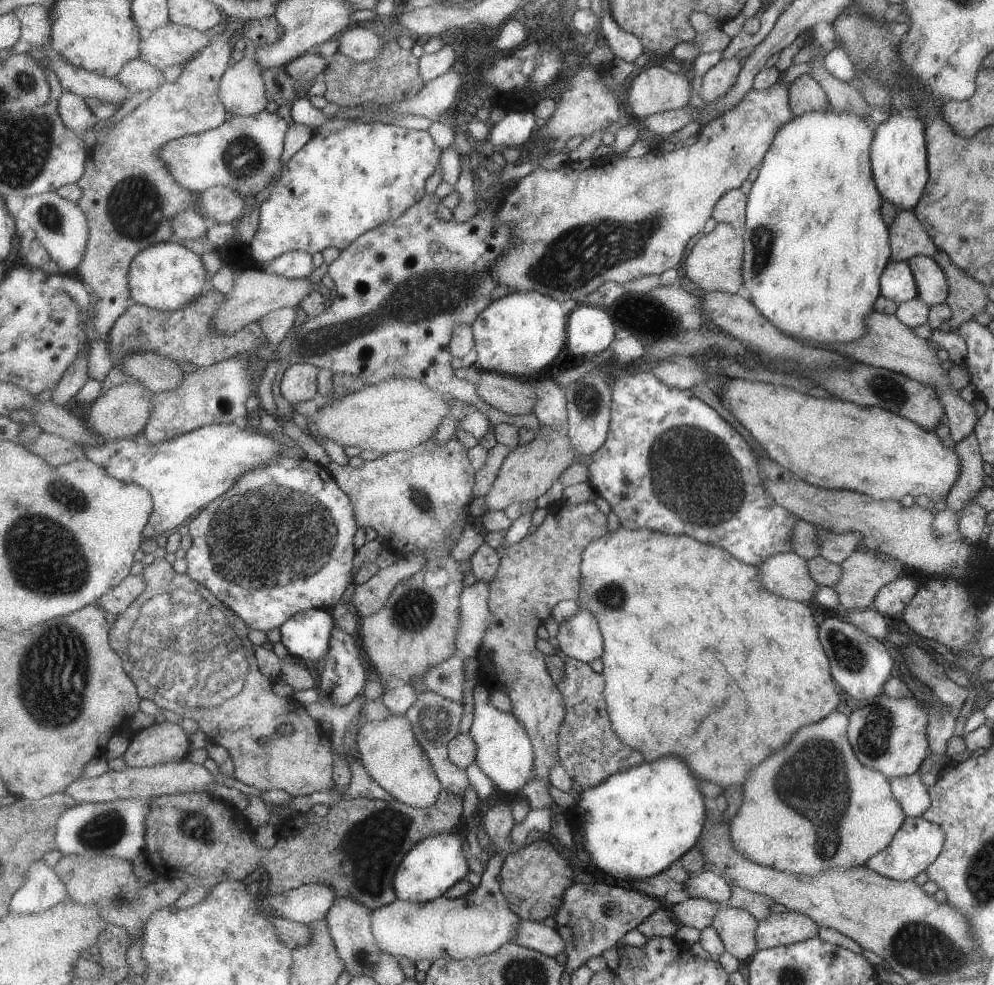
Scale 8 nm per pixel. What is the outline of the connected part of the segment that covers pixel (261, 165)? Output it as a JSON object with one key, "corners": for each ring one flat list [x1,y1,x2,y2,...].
{"corners":[[265,109,257,116,232,117,219,128,170,140,170,143,164,144,158,150,158,156,164,161,173,178,190,191,202,194,217,185,225,185,237,189,243,196,251,193,256,195,278,174,289,126,287,120,281,118,277,111,269,112]]}

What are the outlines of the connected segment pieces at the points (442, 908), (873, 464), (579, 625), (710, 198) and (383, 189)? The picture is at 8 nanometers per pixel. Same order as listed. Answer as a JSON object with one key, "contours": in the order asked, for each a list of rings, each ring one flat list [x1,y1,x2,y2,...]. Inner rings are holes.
{"contours":[[[495,855,488,858,487,870,481,874,481,884,468,895,456,899,443,896,427,903,398,898,374,910,372,929,381,952,405,956,414,962,425,958,432,961,475,960,513,942,522,918,514,912,508,897,503,894,500,880,496,876,502,864,496,860]],[[740,378,729,379,720,388,720,404,755,438,767,458,814,487,860,492,877,500,899,501,905,494,923,494,935,501,948,493,959,474,954,448,945,448,935,433,925,432,912,421,882,408,861,408,837,398,813,398,785,386]],[[577,604,576,616,559,626,557,640,567,657,589,663,604,655,604,634,595,615]],[[773,83,762,91,751,89,747,94,743,95,743,98,732,109,700,128,697,142,691,146,676,147,670,153,661,153,656,148,652,148,647,150,647,154,631,159,619,153,597,158,592,156,581,162,568,161,556,171,543,170,543,168,533,170,533,172,521,179,521,182,506,196,501,204,502,209,498,212,498,220,512,225,512,249,494,262,492,276,498,284,514,288,515,291,539,291,561,302,563,300,576,300,579,304,582,304,585,302,585,298,607,281,626,283,642,276,649,276,649,274,663,274,669,268,675,268,683,260,689,240,697,232,701,232,705,228,705,224,709,222,709,218,713,216,713,204,720,200,720,196,725,191,739,189,741,182,747,178,749,170,755,168,759,162,763,162,763,158,767,154,778,128,792,118,788,105,787,87,784,88,781,84]],[[381,122,359,123,328,137,312,136,288,161,269,198,261,204,257,232,249,244,257,267,266,268,289,251,311,254,327,247,346,249,358,236,381,223,395,220,425,195,425,184,441,159,441,148,427,129,407,129]]]}

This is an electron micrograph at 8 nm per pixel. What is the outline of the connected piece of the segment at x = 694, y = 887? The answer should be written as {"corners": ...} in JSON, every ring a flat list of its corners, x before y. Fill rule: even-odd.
{"corners":[[699,870,690,873,690,877,684,884,684,892,689,897,709,899,714,903,725,904,731,895,732,887,729,882,719,876,715,870]]}

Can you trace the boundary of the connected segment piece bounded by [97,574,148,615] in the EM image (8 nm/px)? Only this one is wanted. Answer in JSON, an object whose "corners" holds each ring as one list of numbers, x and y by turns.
{"corners":[[129,575,119,586,106,592,97,602,111,614,120,615,124,613,148,587,146,580,142,575]]}

